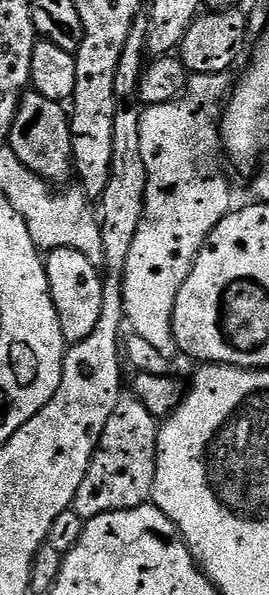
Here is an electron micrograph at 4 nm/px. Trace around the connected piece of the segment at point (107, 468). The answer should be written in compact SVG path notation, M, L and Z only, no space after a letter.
M130 396L116 403L72 507L85 522L98 514L137 508L151 499L157 470L159 429L157 419L141 400Z

